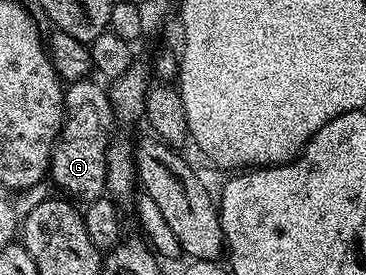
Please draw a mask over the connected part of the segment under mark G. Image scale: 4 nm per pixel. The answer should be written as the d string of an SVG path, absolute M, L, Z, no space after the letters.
M90 78L67 85L63 95L62 128L50 155L49 175L69 197L91 202L106 189L106 149L110 143L110 128L114 125L113 110L107 89Z

